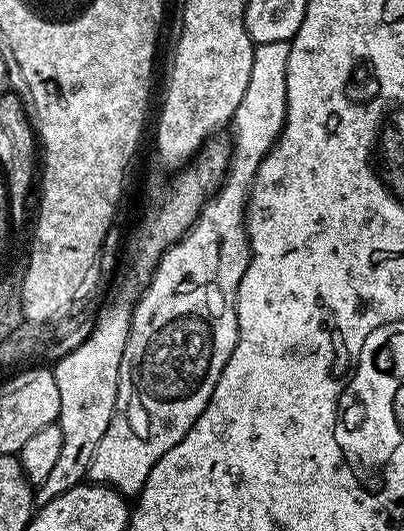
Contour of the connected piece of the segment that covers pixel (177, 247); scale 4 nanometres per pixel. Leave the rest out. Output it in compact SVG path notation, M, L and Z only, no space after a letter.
M285 41L265 42L256 44L255 53L253 54L253 71L249 74L249 86L245 90L245 98L241 98L241 106L237 106L233 129L235 128L235 140L233 139L233 155L231 164L227 167L227 176L223 180L223 185L219 187L218 192L208 200L207 205L201 209L199 216L195 219L195 224L191 227L176 244L167 249L167 253L159 259L159 265L155 267L155 273L151 276L151 281L142 289L143 297L139 301L134 301L133 311L131 313L131 329L129 330L129 342L125 342L125 354L121 358L121 370L119 371L119 389L117 390L117 402L115 403L115 413L109 422L109 430L105 430L105 438L97 446L97 454L93 454L91 463L90 479L96 484L102 484L108 488L116 488L122 496L128 498L138 497L142 492L145 482L149 478L149 470L159 459L197 422L197 418L205 410L207 403L211 401L213 390L221 378L223 368L229 362L233 350L239 341L239 327L237 326L237 310L235 309L235 291L239 289L241 278L251 261L251 243L247 241L247 198L251 187L255 184L255 175L261 166L261 162L271 153L275 147L279 136L283 132L283 124L287 121L287 67L289 66L290 43Z

